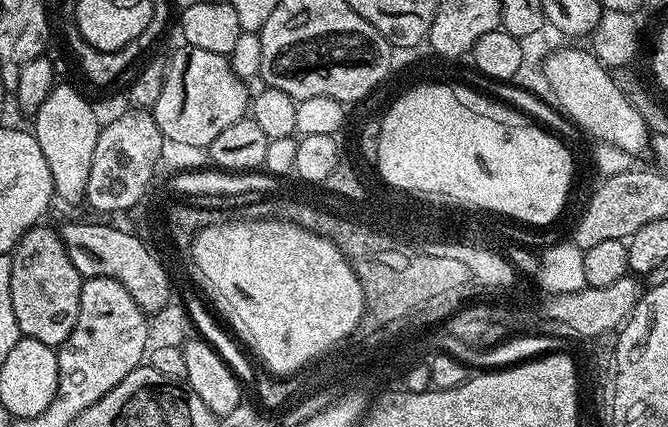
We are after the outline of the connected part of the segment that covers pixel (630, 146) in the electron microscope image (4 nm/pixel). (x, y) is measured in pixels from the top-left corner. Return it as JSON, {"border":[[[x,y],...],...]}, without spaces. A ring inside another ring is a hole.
{"border":[[[563,46],[545,58],[545,78],[553,90],[555,103],[560,103],[561,110],[582,131],[597,136],[597,141],[629,154],[647,149],[650,144],[649,121],[644,119],[635,104],[628,101],[626,94],[618,90],[612,72],[587,47],[584,48]]]}

